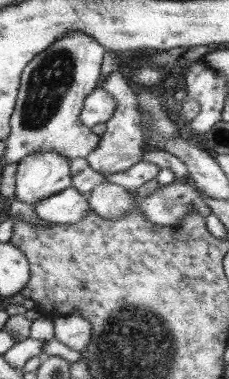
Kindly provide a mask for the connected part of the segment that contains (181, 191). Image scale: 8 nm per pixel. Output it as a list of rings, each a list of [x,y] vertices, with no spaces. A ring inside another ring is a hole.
[[[173,181],[149,193],[140,200],[140,208],[149,222],[160,226],[177,226],[191,209],[204,217],[212,213],[198,189],[181,181]]]

